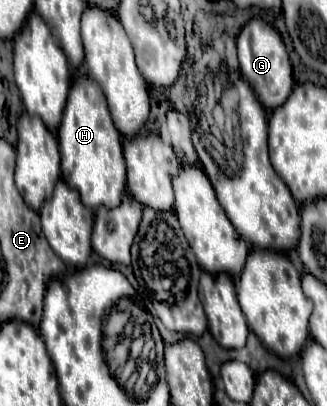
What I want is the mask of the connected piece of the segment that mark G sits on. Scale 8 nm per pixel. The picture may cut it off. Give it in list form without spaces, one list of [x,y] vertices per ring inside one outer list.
[[[253,18],[249,20],[243,30],[237,36],[237,56],[239,56],[239,72],[241,78],[255,90],[259,102],[263,104],[265,110],[275,110],[275,106],[281,106],[287,96],[291,94],[293,88],[293,70],[289,62],[287,48],[277,34],[267,22]]]

